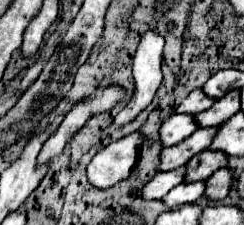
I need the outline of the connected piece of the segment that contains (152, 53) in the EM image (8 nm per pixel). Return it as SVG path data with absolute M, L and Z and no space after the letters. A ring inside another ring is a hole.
M156 22L150 24L150 28L142 34L140 44L134 54L134 64L132 64L132 78L134 78L134 94L130 102L124 106L122 112L114 118L116 126L128 124L134 120L156 96L156 90L162 84L162 48L164 48L164 38L160 36Z

